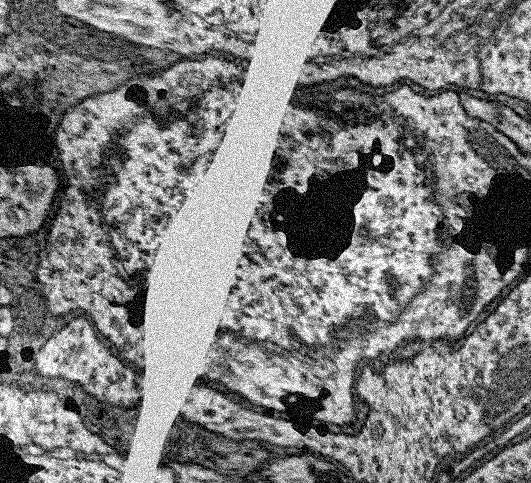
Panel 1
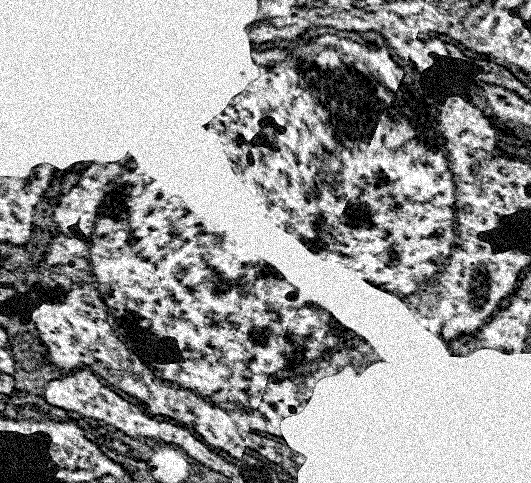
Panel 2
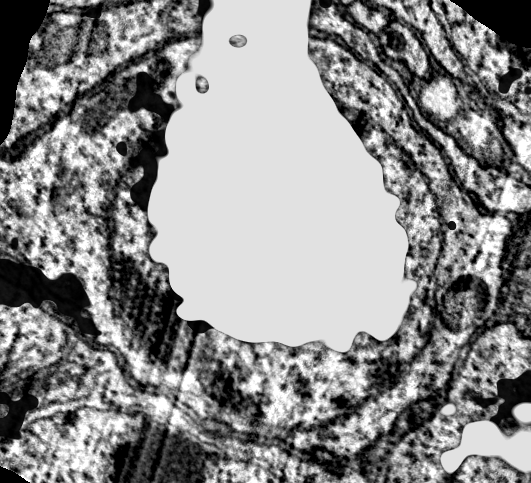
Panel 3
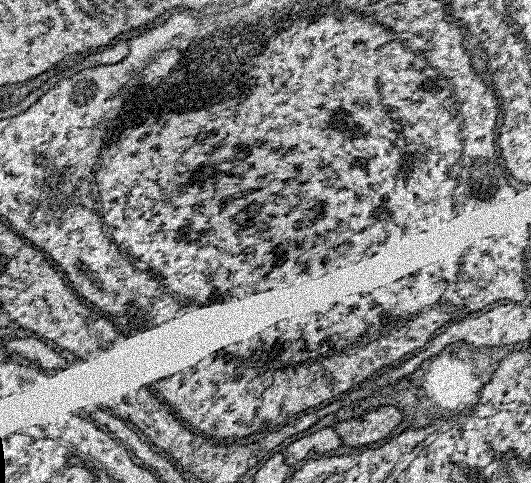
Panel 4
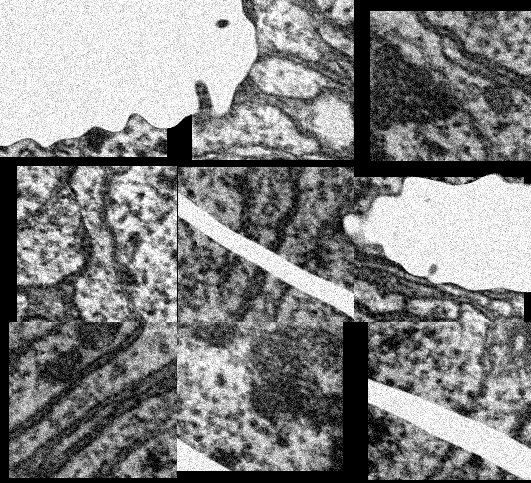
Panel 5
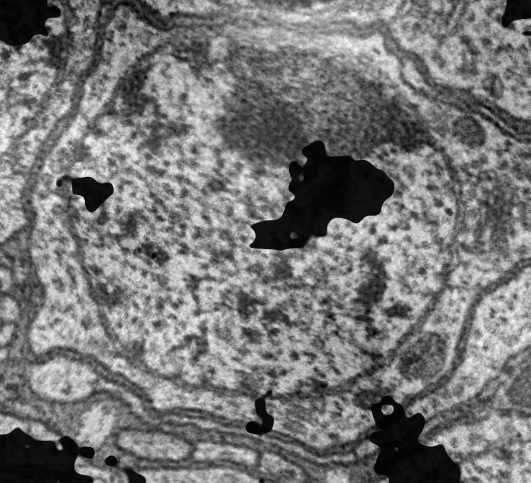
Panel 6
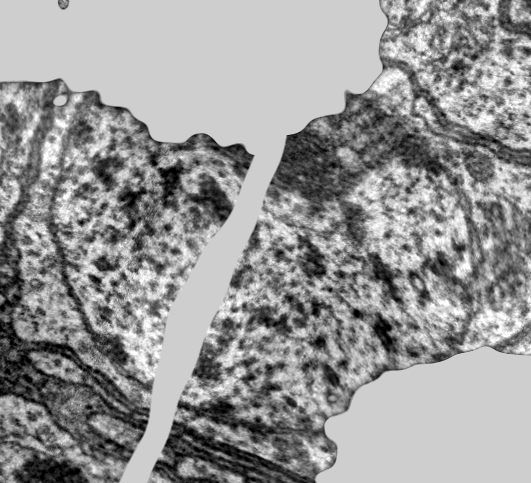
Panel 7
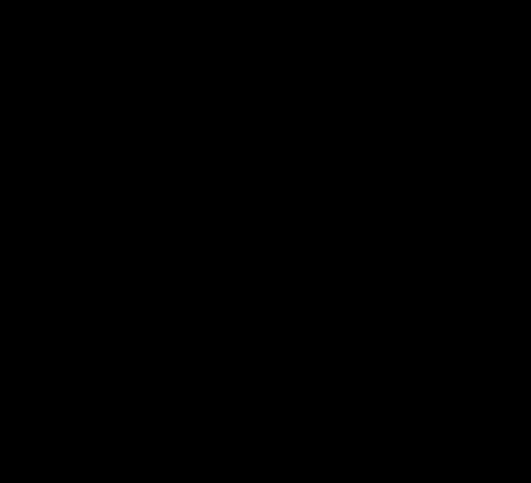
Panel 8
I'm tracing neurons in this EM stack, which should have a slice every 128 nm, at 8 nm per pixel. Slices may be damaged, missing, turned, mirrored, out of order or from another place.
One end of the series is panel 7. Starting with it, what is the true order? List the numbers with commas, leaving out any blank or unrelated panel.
7, 6, 5, 4, 3, 2, 1

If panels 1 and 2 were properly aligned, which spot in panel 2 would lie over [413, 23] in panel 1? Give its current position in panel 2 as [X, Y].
[393, 2]

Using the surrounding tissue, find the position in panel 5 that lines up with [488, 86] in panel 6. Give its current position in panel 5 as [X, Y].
[529, 58]

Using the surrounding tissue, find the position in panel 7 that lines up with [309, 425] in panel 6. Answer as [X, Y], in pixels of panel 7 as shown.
[319, 464]

